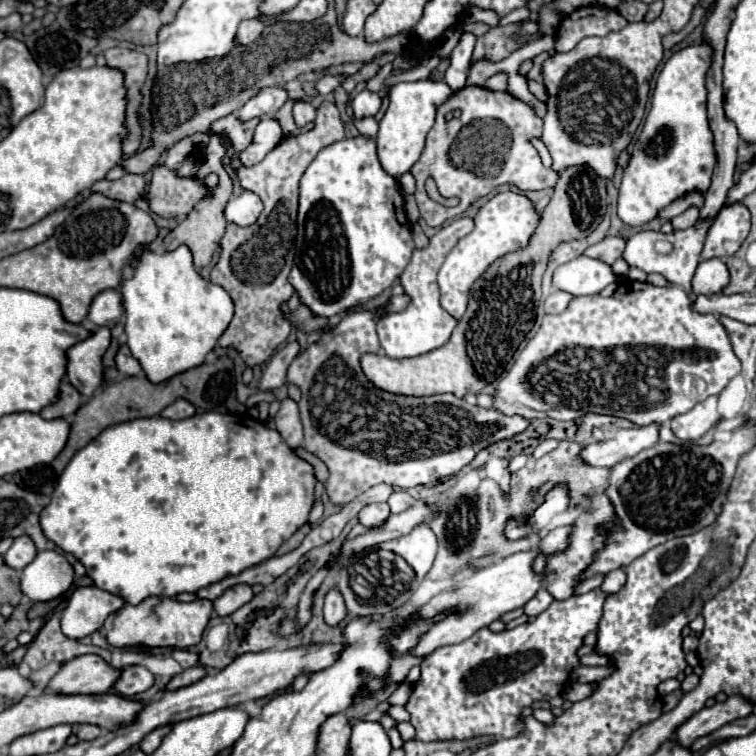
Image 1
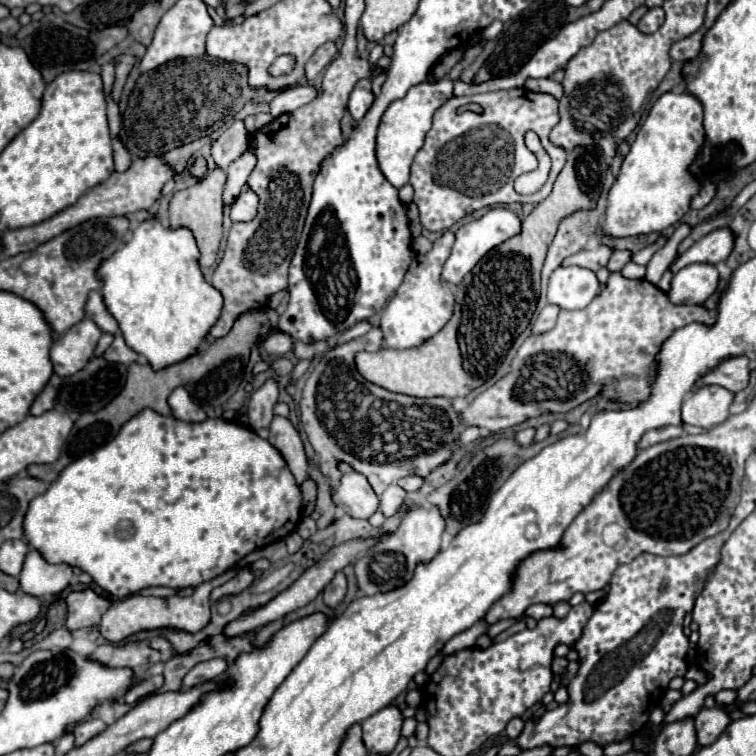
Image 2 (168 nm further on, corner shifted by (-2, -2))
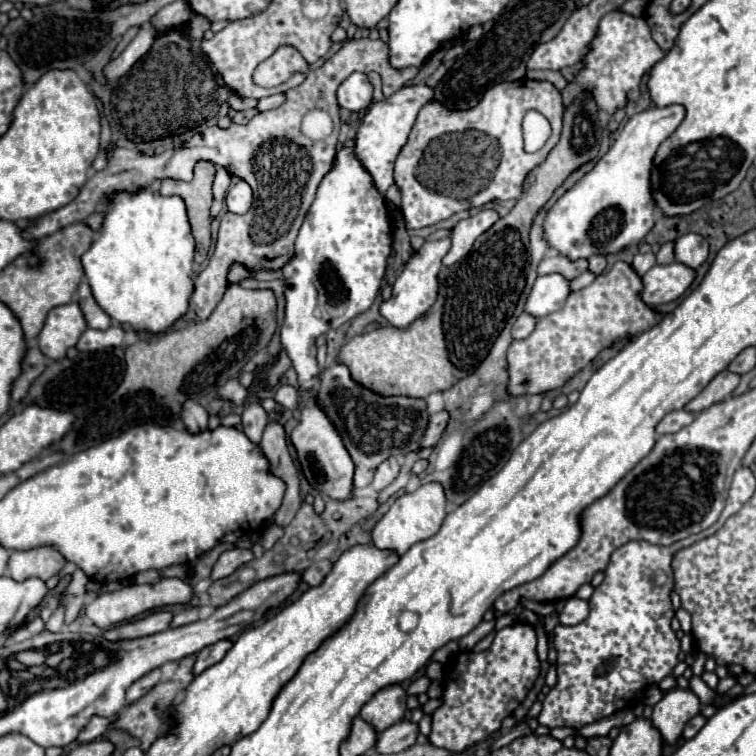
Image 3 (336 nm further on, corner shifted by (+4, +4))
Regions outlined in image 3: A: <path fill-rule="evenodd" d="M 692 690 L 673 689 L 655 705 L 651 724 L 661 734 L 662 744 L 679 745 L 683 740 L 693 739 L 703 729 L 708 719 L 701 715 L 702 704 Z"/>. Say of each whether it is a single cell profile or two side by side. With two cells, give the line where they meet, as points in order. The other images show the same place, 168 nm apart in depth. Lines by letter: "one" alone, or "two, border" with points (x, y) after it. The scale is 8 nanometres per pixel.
A: two, border (700, 712), (697, 712), (684, 725), (681, 733), (683, 739)

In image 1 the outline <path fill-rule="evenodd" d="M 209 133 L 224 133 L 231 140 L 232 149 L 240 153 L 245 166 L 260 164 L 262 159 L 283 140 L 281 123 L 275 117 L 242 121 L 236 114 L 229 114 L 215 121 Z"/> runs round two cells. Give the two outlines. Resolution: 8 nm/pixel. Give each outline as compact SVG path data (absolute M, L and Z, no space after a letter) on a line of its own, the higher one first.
M229 114L218 121L215 121L209 133L224 133L231 140L232 149L240 154L253 143L253 136L260 118L254 117L247 121L242 121L236 114Z
M275 117L260 118L255 129L253 143L240 154L240 159L245 166L260 164L262 159L283 140L281 123Z

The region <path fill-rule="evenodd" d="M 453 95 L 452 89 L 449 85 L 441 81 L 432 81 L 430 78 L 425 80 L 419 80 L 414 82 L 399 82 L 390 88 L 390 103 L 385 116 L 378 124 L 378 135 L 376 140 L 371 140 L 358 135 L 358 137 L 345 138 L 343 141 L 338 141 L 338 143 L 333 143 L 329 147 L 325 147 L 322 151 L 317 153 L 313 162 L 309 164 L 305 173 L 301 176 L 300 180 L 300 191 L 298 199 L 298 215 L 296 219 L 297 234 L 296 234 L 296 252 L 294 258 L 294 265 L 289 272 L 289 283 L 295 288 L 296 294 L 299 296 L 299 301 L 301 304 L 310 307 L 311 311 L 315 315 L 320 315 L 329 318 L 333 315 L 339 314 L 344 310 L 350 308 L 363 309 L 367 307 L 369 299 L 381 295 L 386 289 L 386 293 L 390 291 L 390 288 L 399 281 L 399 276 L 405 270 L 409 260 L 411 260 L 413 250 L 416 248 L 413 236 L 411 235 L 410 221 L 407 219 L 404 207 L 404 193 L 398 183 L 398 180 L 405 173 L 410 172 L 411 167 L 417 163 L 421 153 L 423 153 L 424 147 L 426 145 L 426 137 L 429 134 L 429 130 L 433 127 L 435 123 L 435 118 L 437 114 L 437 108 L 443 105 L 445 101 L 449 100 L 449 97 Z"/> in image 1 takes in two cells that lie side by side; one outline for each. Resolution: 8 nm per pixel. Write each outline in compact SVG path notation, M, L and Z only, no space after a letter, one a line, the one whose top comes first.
M430 78L414 82L399 82L390 88L390 103L385 116L378 124L375 144L378 158L383 170L400 179L417 163L426 145L426 137L435 123L437 108L453 95L449 85Z
M359 134L358 137L345 138L343 141L333 143L333 145L329 145L329 147L325 147L325 149L317 153L315 159L309 164L309 167L307 167L300 180L298 215L296 219L296 252L294 265L291 268L291 272L289 272L289 283L295 288L301 304L309 306L315 315L329 318L350 308L363 309L363 307L369 305L369 303L367 303L369 299L381 295L385 289L386 293L390 291L390 288L399 281L399 276L401 276L401 273L405 270L406 265L409 264L413 250L416 248L413 236L411 235L411 224L407 219L405 209L403 209L403 198L404 193L398 183L398 179L394 179L393 176L384 171L381 166L376 151L375 140L365 138Z

